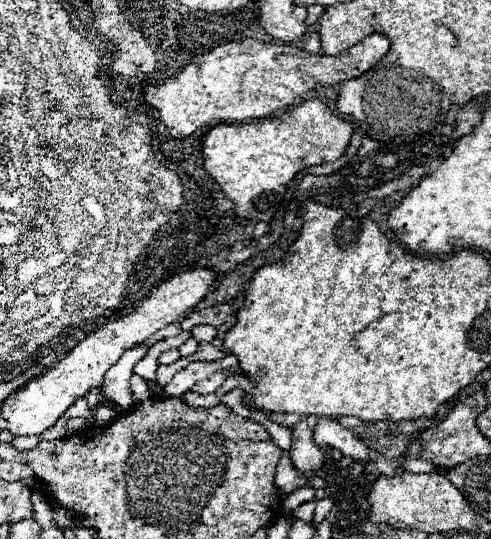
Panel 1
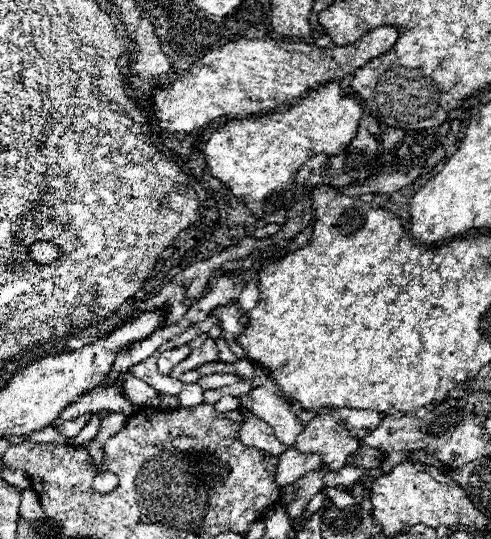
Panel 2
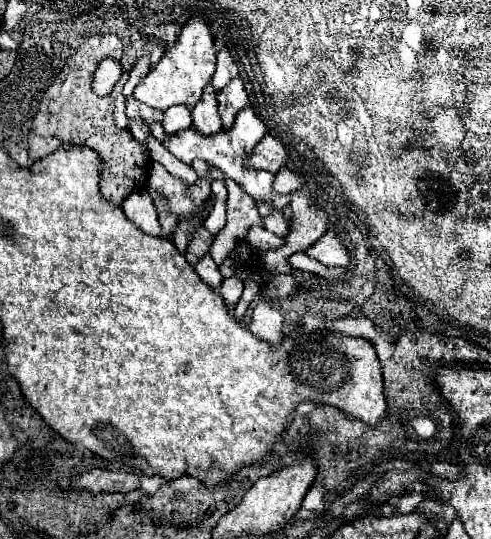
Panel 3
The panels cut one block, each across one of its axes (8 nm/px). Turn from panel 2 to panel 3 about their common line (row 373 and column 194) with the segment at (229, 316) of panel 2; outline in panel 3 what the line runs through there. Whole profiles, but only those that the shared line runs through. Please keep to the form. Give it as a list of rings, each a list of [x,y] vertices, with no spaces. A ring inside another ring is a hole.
[[[208,254],[208,256],[202,256],[200,260],[198,260],[198,264],[194,266],[194,270],[198,272],[198,276],[206,282],[206,284],[210,284],[212,288],[218,288],[220,284],[222,284],[222,274],[220,274],[220,270],[218,270],[218,266],[216,266],[216,262],[212,260],[212,256]]]

